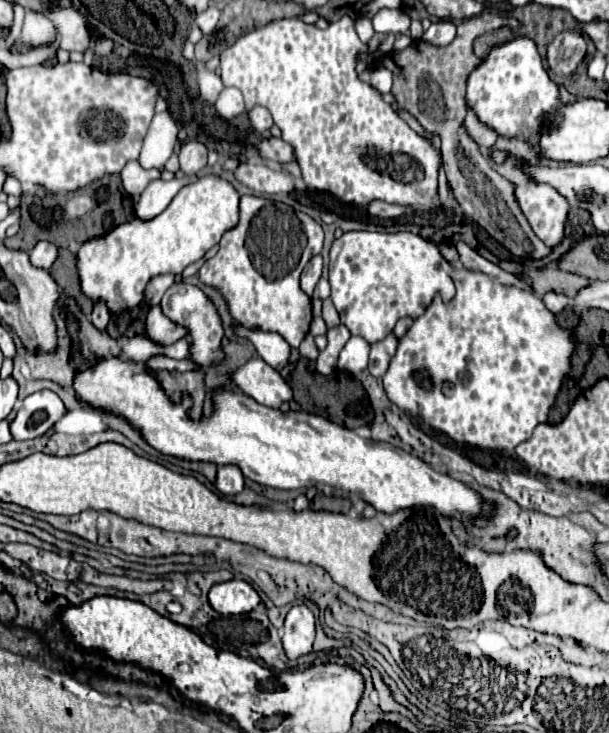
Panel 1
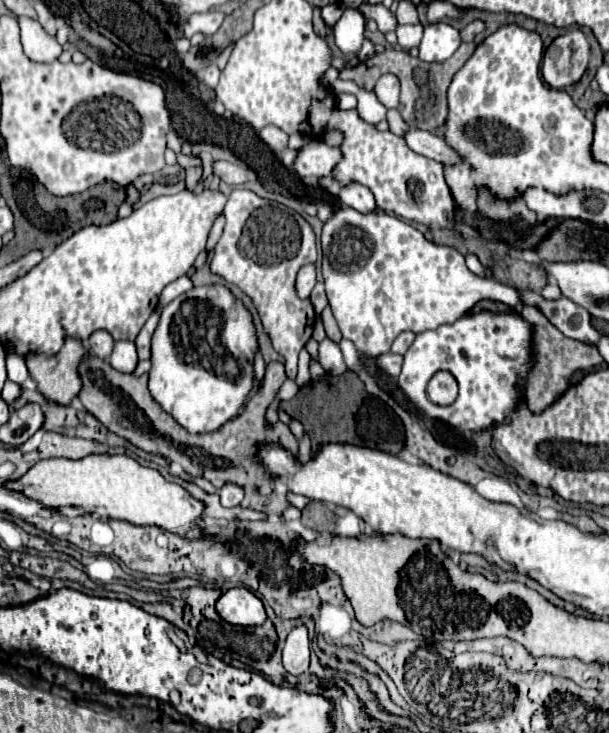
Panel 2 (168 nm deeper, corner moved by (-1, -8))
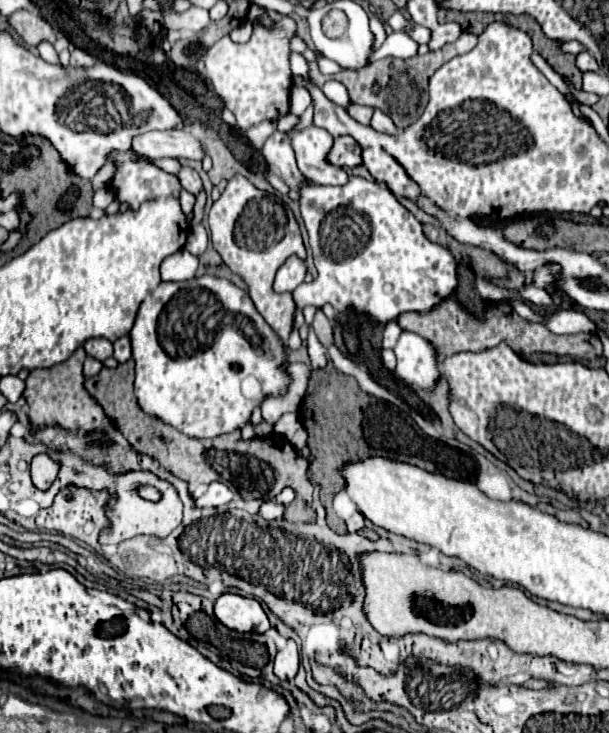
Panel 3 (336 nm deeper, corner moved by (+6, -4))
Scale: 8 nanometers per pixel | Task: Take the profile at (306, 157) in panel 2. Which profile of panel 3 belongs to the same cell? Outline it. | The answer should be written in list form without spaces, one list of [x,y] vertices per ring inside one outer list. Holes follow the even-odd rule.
[[[338,136],[334,140],[328,160],[334,166],[348,166],[348,168],[360,166],[362,164],[362,148],[352,136]]]

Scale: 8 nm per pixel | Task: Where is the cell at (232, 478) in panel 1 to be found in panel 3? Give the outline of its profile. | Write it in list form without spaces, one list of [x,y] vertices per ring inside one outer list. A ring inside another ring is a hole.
[[[212,482],[210,486],[208,486],[208,490],[200,496],[200,498],[196,498],[196,506],[198,508],[204,508],[204,506],[212,506],[212,508],[218,508],[218,506],[224,506],[224,504],[228,504],[230,500],[232,500],[232,490],[226,486],[226,484],[222,484],[222,482]]]

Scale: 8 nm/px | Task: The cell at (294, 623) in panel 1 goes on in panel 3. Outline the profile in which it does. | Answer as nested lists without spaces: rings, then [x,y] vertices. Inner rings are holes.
[[[288,640],[286,650],[280,650],[274,660],[274,674],[280,680],[294,680],[300,666],[300,654],[294,640]]]

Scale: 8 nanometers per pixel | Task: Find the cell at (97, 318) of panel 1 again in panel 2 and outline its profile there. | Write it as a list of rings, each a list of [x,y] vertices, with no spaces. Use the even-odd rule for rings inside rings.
[[[97,330],[89,336],[89,346],[91,346],[91,352],[99,358],[109,358],[111,350],[113,350],[113,336],[105,330]]]

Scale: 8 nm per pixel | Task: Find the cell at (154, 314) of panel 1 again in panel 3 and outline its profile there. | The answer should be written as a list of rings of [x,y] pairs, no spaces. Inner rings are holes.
[[[122,336],[114,342],[114,358],[122,364],[126,360],[130,360],[132,356],[132,348],[130,348],[130,338],[128,336]]]

